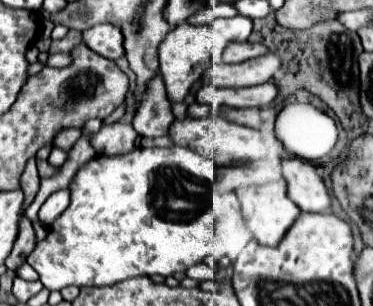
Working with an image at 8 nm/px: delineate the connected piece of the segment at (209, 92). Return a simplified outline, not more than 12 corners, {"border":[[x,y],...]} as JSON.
{"border":[[276,83],[248,89],[204,85],[196,101],[226,107],[270,105]]}

